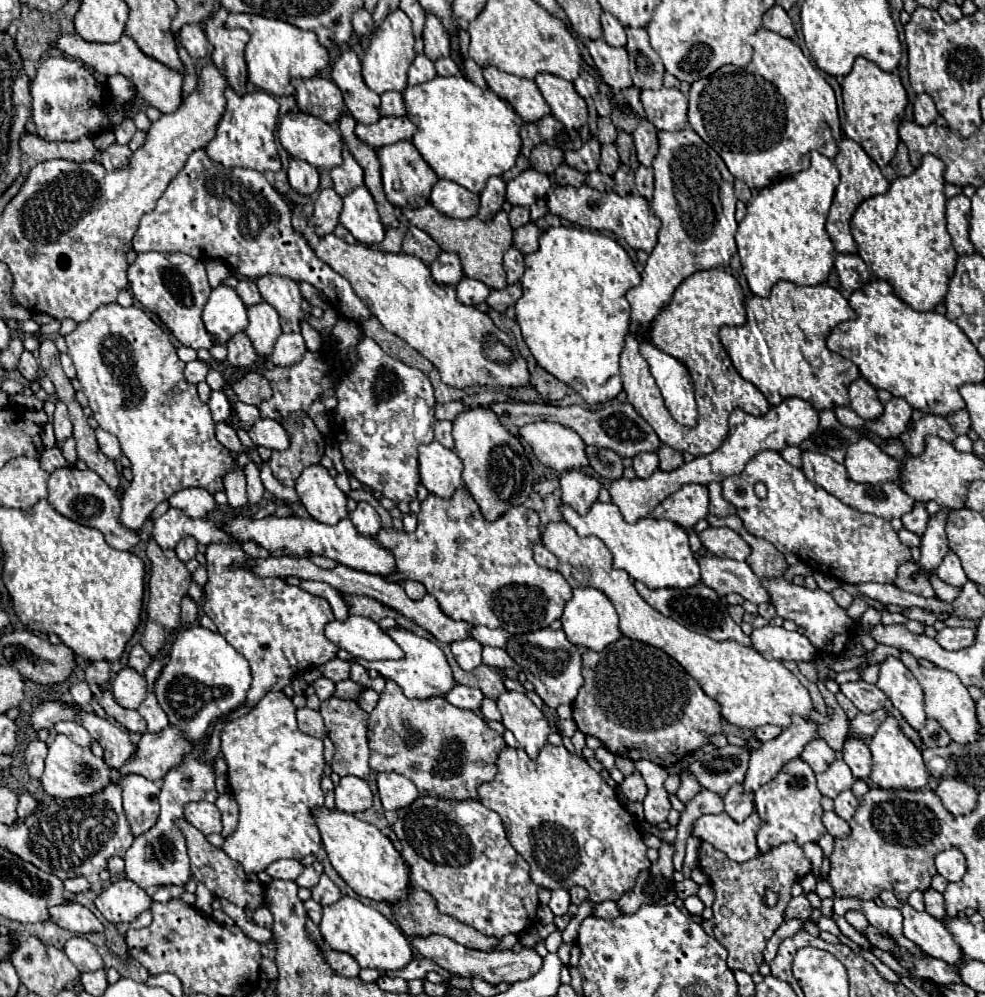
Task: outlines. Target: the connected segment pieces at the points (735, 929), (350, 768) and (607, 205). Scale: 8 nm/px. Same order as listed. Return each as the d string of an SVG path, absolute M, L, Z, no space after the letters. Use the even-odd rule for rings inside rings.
M701 843L699 869L709 875L711 887L715 891L713 919L701 921L701 927L727 949L727 965L733 971L743 969L747 973L755 973L763 963L763 949L767 939L785 919L783 911L791 899L791 885L795 879L801 879L811 871L811 863L803 855L803 849L791 843L783 843L769 853L757 855L757 859L749 859L745 863L731 861L709 843ZM765 889L779 893L779 899L773 907L765 905Z
M329 697L321 703L319 713L325 719L325 727L327 727L327 735L329 739L335 743L335 755L333 755L333 771L339 777L347 777L347 775L355 775L359 779L367 779L369 777L369 747L367 747L367 721L369 715L355 703L355 701L345 701L345 699L337 699L337 697Z
M587 185L575 189L575 187L555 187L547 193L547 207L553 215L563 217L579 227L585 229L595 229L595 231L609 231L617 237L623 237L629 247L633 247L635 251L645 251L651 253L651 249L657 245L657 231L661 227L661 221L657 217L651 215L649 203L639 197L639 195L627 195L627 197L619 197L615 191L605 191L599 193Z

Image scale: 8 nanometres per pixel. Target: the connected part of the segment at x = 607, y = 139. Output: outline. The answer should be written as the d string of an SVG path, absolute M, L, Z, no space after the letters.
M599 117L599 135L597 135L597 139L599 139L601 145L615 143L615 139L617 139L617 129L613 127L613 123L611 123L609 117Z

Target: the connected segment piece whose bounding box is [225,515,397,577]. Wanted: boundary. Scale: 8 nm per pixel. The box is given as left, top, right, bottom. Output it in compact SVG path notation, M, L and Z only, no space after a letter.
M233 515L225 521L225 531L229 535L233 535L235 539L243 539L243 541L249 539L249 541L265 547L275 557L281 557L281 555L307 557L309 553L315 553L315 555L325 555L325 557L333 559L335 563L347 565L351 569L381 575L381 577L389 577L397 571L393 553L387 547L381 547L375 541L375 537L359 535L349 519L343 519L331 527L331 525L323 525L315 519L299 519L299 517L279 519L279 517L269 515L265 519L251 521L247 515Z

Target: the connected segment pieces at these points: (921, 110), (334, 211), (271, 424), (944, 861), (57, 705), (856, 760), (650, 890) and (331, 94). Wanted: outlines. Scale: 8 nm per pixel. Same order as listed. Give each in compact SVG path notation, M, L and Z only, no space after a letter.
M921 93L917 95L915 99L915 105L913 105L913 111L915 111L915 123L917 125L931 125L937 117L937 109L935 109L935 103L933 99L927 95L927 93Z
M321 189L319 199L315 201L313 215L309 219L309 223L315 227L315 233L319 237L329 235L337 227L341 207L343 207L343 199L335 193L335 189Z
M257 419L255 425L247 431L255 445L263 445L267 449L287 449L289 437L285 429L275 419Z
M959 849L941 851L935 857L935 867L937 867L937 873L943 875L947 881L959 881L965 875L965 869L967 869L965 857Z
M63 701L41 703L31 713L31 725L35 731L53 729L57 721L65 721L65 719L75 719L75 709L71 705L65 705Z
M847 739L843 747L843 761L849 765L855 779L867 779L871 775L871 751L867 743Z
M661 843L659 857L655 865L651 865L647 881L637 883L631 891L627 891L619 901L621 913L635 913L641 905L667 905L677 899L675 881L673 881L673 847Z
M309 77L309 79L293 79L295 101L301 111L319 117L325 123L337 123L337 119L345 113L341 89L325 77Z

